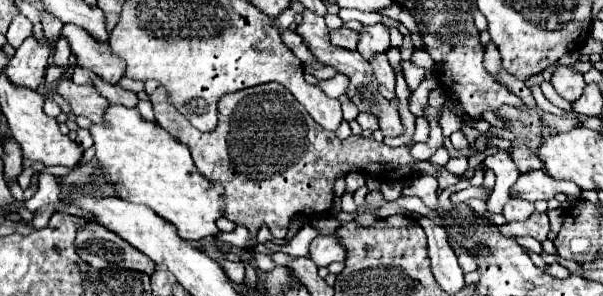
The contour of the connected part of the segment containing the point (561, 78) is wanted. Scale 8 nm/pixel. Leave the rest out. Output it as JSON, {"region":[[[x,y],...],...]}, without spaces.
{"region":[[[561,66],[561,68],[555,70],[551,84],[553,84],[553,88],[557,90],[557,94],[561,94],[561,96],[563,96],[565,100],[569,100],[569,102],[579,100],[579,96],[583,94],[583,88],[585,88],[583,74],[573,72],[573,70],[569,70],[567,66]]]}

